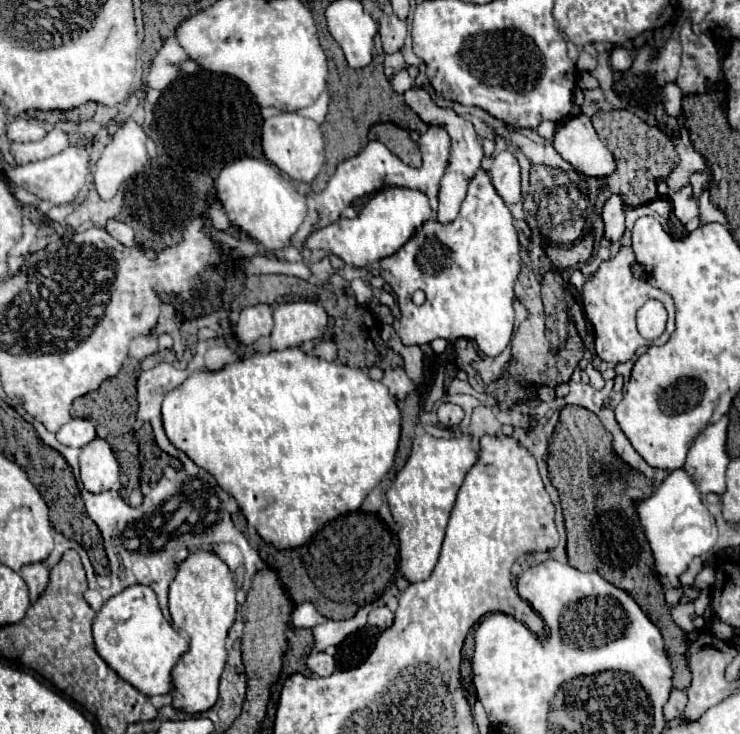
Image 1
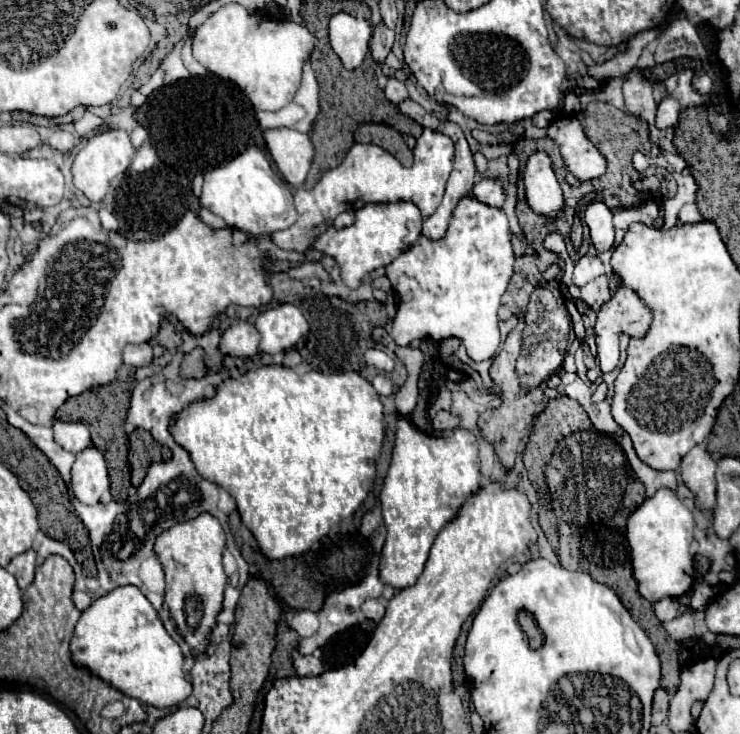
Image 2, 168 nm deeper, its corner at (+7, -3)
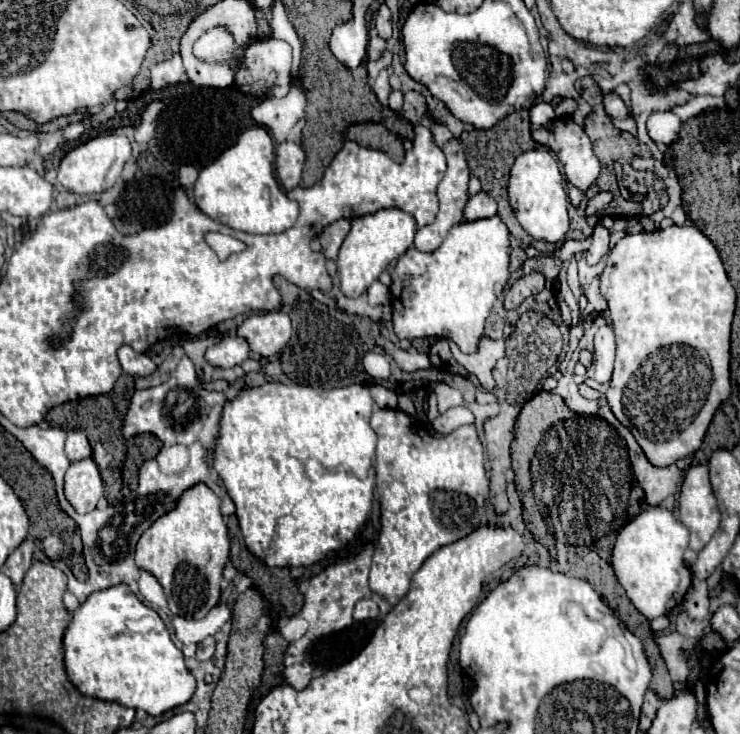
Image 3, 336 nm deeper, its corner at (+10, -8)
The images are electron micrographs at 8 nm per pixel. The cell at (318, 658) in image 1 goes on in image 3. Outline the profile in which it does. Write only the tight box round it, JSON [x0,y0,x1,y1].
[284,660,312,690]

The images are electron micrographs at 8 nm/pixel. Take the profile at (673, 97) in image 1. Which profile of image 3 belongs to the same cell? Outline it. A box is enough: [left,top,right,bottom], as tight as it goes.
[648,110,680,144]

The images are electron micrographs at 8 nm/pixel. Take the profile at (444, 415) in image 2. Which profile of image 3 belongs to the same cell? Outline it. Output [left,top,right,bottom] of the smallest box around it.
[432,406,474,434]

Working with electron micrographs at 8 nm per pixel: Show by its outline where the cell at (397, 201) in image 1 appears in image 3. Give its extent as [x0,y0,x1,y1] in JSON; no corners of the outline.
[336,208,416,298]

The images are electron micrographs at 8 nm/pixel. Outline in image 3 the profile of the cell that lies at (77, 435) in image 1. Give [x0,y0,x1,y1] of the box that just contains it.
[66,430,92,462]

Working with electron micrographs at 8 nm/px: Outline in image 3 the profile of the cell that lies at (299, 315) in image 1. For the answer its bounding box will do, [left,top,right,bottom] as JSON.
[238,312,292,358]

